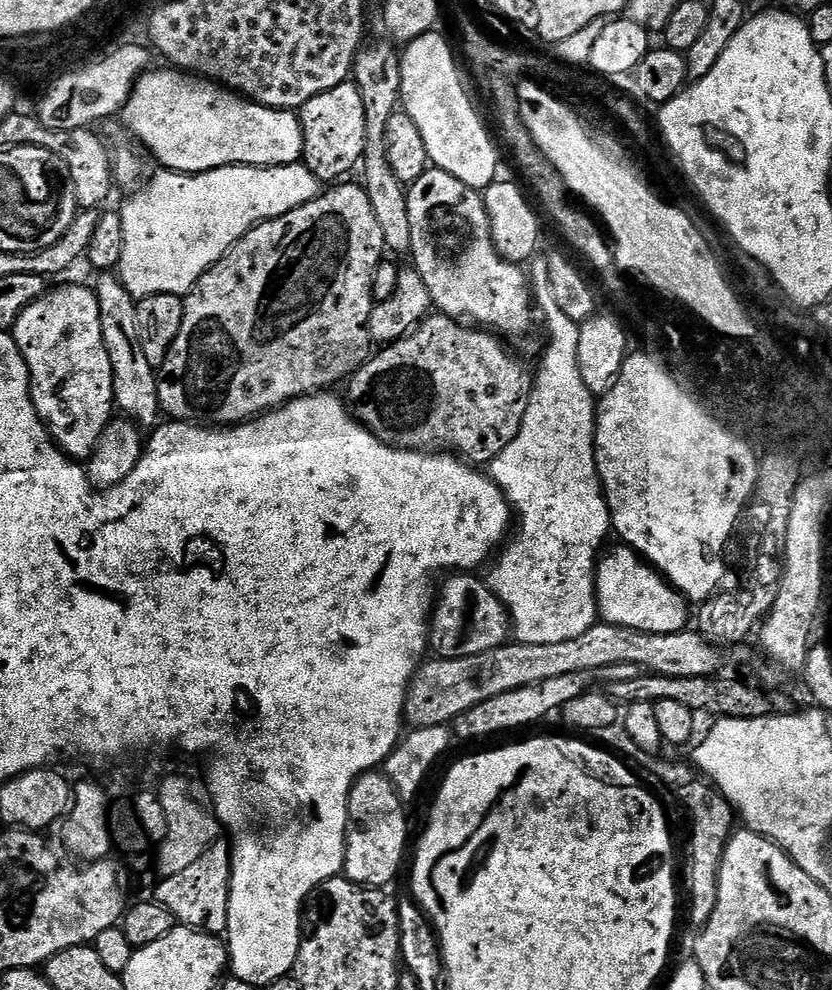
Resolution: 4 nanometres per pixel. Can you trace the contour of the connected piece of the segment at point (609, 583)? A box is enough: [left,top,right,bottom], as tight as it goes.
[596,546,689,634]

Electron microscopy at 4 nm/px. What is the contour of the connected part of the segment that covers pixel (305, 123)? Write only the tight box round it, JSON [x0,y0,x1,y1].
[299,82,366,182]

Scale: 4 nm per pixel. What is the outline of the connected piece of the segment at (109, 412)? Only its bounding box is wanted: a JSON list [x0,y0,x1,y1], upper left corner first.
[10,284,116,461]

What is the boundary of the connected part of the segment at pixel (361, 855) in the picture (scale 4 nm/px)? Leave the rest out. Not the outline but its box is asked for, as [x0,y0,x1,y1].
[343,770,408,890]

